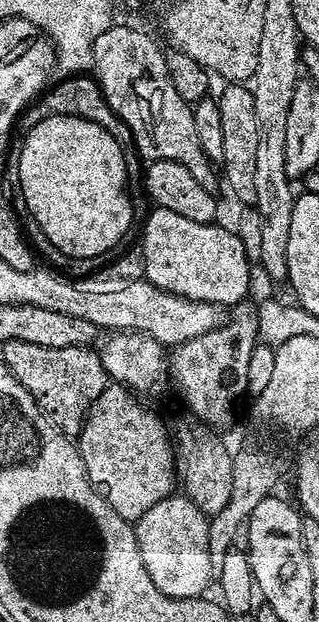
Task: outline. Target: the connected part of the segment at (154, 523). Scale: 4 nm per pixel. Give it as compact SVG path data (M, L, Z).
M171 495L160 499L160 503L138 518L134 534L144 567L160 592L169 597L201 597L207 592L210 576L215 572L208 551L210 523L189 497Z

